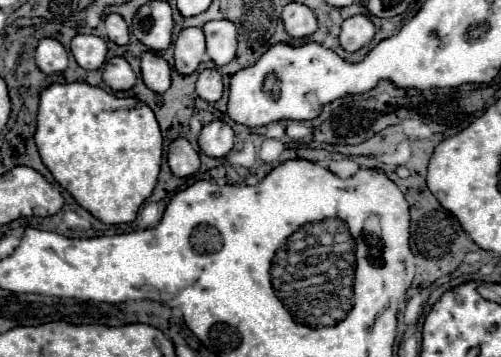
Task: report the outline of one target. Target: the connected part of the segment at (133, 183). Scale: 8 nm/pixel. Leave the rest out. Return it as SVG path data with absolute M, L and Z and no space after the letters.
M54 83L40 95L36 147L42 163L48 167L60 187L64 187L80 207L90 211L102 223L118 225L136 219L140 205L152 195L162 161L162 135L152 109L132 97L116 97L88 83Z

